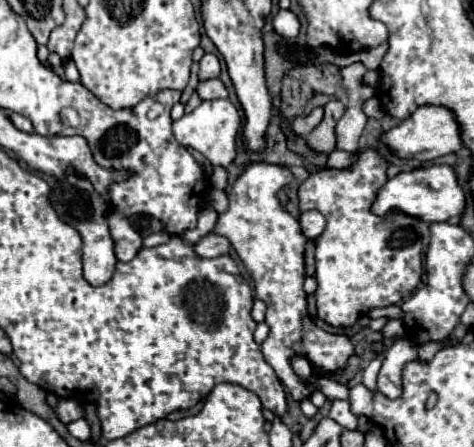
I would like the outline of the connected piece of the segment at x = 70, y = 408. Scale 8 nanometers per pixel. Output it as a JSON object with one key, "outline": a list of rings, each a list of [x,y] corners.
{"outline":[[[62,399],[56,405],[56,415],[58,415],[58,419],[62,423],[70,423],[70,421],[74,421],[78,417],[84,417],[84,409],[76,401],[72,401],[72,399]]]}

